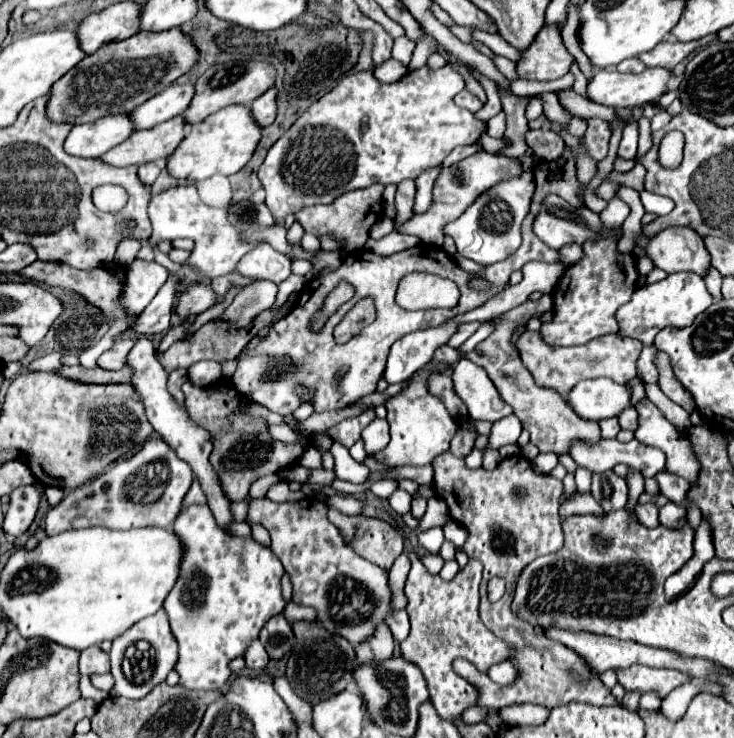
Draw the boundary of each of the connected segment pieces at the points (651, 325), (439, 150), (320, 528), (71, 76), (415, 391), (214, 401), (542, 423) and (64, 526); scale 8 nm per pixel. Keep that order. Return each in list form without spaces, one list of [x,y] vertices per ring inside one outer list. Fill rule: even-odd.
[[[677,272],[667,276],[661,282],[639,288],[633,294],[633,298],[619,308],[619,314],[617,314],[617,320],[621,326],[619,334],[637,338],[643,344],[651,346],[659,330],[663,330],[665,326],[677,326],[677,328],[691,326],[691,322],[711,304],[713,304],[713,296],[707,292],[703,276],[695,272]]]
[[[449,64],[439,70],[421,66],[393,84],[379,82],[373,76],[373,70],[355,72],[343,78],[331,92],[313,102],[269,148],[269,154],[259,168],[259,180],[267,192],[265,204],[271,210],[275,224],[283,224],[287,214],[295,214],[305,206],[331,204],[351,190],[367,188],[371,184],[399,184],[407,178],[415,180],[423,170],[429,170],[429,166],[439,166],[453,148],[475,144],[485,130],[485,124],[453,102],[453,96],[463,88],[463,76]]]
[[[305,498],[301,502],[271,502],[251,500],[249,524],[263,524],[271,534],[271,550],[285,566],[285,572],[293,584],[293,602],[299,606],[311,606],[319,614],[319,624],[355,644],[367,640],[379,622],[389,624],[395,640],[409,636],[409,614],[405,610],[395,612],[391,608],[391,590],[387,584],[387,572],[373,562],[367,562],[351,546],[327,518],[325,502],[317,498]]]
[[[181,28],[165,32],[139,32],[123,42],[111,42],[87,56],[53,84],[47,114],[53,122],[87,124],[109,114],[129,114],[139,104],[163,92],[197,64],[199,48]]]
[[[417,372],[409,384],[409,388],[405,388],[401,394],[389,398],[385,402],[387,408],[387,422],[391,426],[391,442],[385,450],[377,452],[375,458],[387,466],[417,466],[417,464],[431,464],[431,460],[439,454],[443,454],[445,450],[449,450],[449,442],[455,436],[455,432],[459,430],[459,424],[449,416],[449,412],[445,410],[443,402],[439,398],[435,398],[429,388],[427,388],[427,380],[429,380],[431,372]]]
[[[221,378],[209,386],[195,386],[187,380],[183,384],[183,392],[185,392],[185,406],[191,418],[213,434],[215,448],[211,454],[211,464],[219,474],[221,486],[231,502],[245,500],[249,496],[249,486],[257,478],[267,474],[277,474],[279,470],[291,466],[291,462],[299,462],[305,446],[311,442],[309,434],[301,434],[301,440],[295,444],[273,440],[269,434],[269,426],[265,424],[263,418],[243,412],[241,408],[243,396],[239,394],[239,390],[235,390],[235,386],[231,386],[229,378]]]
[[[545,294],[543,300],[537,302],[539,306],[535,306],[533,300],[527,300],[525,304],[519,304],[517,308],[509,310],[507,314],[495,316],[493,318],[493,334],[489,338],[485,338],[473,352],[461,355],[459,349],[454,349],[445,344],[438,348],[434,353],[432,361],[445,362],[454,364],[463,358],[483,366],[489,376],[493,378],[493,384],[497,386],[501,398],[515,408],[515,416],[521,420],[523,428],[529,430],[531,434],[531,442],[541,450],[541,452],[555,452],[555,454],[567,454],[569,446],[573,440],[585,440],[585,442],[597,442],[601,438],[599,432],[599,424],[597,422],[587,422],[585,418],[579,418],[571,406],[567,406],[567,400],[551,388],[543,388],[535,382],[535,378],[531,376],[531,372],[523,366],[521,358],[519,358],[519,350],[513,346],[513,334],[519,326],[527,326],[527,322],[531,320],[531,316],[535,314],[533,308],[539,308],[539,312],[547,312],[553,308],[553,298],[551,294]]]
[[[147,438],[135,456],[115,460],[107,472],[95,476],[85,486],[67,492],[65,498],[47,512],[45,532],[47,536],[55,536],[65,530],[89,526],[105,526],[113,530],[145,526],[169,528],[181,510],[181,502],[191,488],[191,482],[193,472],[189,464],[179,460],[161,438]]]

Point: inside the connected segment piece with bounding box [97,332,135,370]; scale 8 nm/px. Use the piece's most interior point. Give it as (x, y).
(114, 359)

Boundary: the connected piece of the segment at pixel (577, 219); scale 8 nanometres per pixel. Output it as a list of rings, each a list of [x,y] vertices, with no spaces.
[[[551,194],[551,196],[547,196],[545,198],[545,202],[543,202],[543,206],[541,206],[541,212],[539,212],[539,216],[535,218],[535,222],[533,222],[533,232],[549,246],[549,248],[555,248],[555,250],[559,250],[559,248],[563,248],[563,246],[567,246],[567,244],[583,244],[585,240],[595,240],[595,238],[599,238],[599,236],[603,236],[603,234],[607,234],[605,230],[603,230],[603,226],[601,226],[601,218],[599,218],[599,214],[593,214],[591,210],[577,210],[577,208],[573,208],[569,202],[565,202],[563,198],[559,198],[559,196],[555,196],[555,194]]]

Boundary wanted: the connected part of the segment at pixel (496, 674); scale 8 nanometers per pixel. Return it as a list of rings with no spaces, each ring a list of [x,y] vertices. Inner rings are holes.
[[[509,660],[505,662],[499,662],[499,664],[493,664],[489,670],[487,670],[487,676],[497,682],[497,684],[509,684],[513,678],[515,678],[515,668]]]

